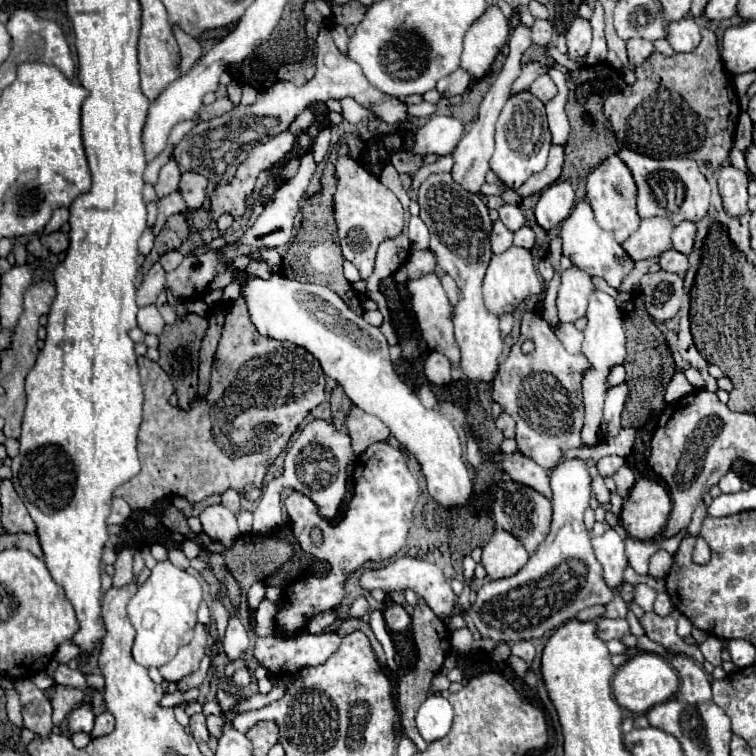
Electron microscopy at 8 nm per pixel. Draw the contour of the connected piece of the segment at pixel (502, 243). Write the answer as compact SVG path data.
M498 220L494 222L494 230L490 234L490 248L494 254L502 254L512 246L512 232Z

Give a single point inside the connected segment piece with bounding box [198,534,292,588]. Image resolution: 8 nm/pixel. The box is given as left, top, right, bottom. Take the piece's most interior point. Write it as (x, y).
(252, 558)

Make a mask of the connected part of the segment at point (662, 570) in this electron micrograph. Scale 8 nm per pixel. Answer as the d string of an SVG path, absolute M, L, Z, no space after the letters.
M660 550L650 558L650 576L666 576L672 564L672 554Z

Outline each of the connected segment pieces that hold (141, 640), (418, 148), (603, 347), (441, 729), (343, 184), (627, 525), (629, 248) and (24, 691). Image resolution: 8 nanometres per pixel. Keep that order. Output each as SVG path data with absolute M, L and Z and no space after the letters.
M158 562L152 568L150 578L138 588L128 604L128 618L136 628L136 640L132 648L134 660L144 668L160 668L170 662L178 648L192 640L192 628L196 626L196 612L202 600L202 588L198 580L176 568L170 562Z
M432 116L418 132L416 144L412 148L414 154L452 154L460 144L462 136L466 136L464 122L454 116Z
M596 290L590 296L586 318L588 318L588 326L584 330L586 338L584 338L584 344L582 344L582 352L588 358L590 368L586 370L584 380L582 380L584 426L582 426L582 432L580 432L580 440L582 440L582 446L596 448L600 438L602 438L600 424L602 424L604 400L606 400L606 394L610 390L608 376L610 376L610 370L616 364L624 364L624 360L626 360L626 336L624 336L624 330L622 330L622 314L620 314L620 310L616 306L616 300L610 294L606 294L606 292Z
M430 694L416 714L416 726L420 736L426 742L444 738L452 726L452 716L454 712L450 702L440 694Z
M346 142L338 146L336 178L338 178L338 184L334 192L334 214L336 214L342 254L346 260L350 260L360 270L360 276L366 280L374 270L374 258L376 258L378 244L402 232L404 210L402 210L400 200L374 174L364 170L350 156Z
M648 474L640 476L624 500L620 512L622 528L638 540L652 540L662 534L672 508L666 496L670 496L670 492L666 492L660 480Z
M648 218L640 222L640 228L622 244L626 254L634 260L648 260L660 256L668 248L672 248L670 234L674 226L668 218Z
M22 678L16 680L16 690L20 694L20 704L22 704L22 718L24 718L24 728L32 730L38 736L46 736L52 730L52 706L46 694L34 686L32 680Z

